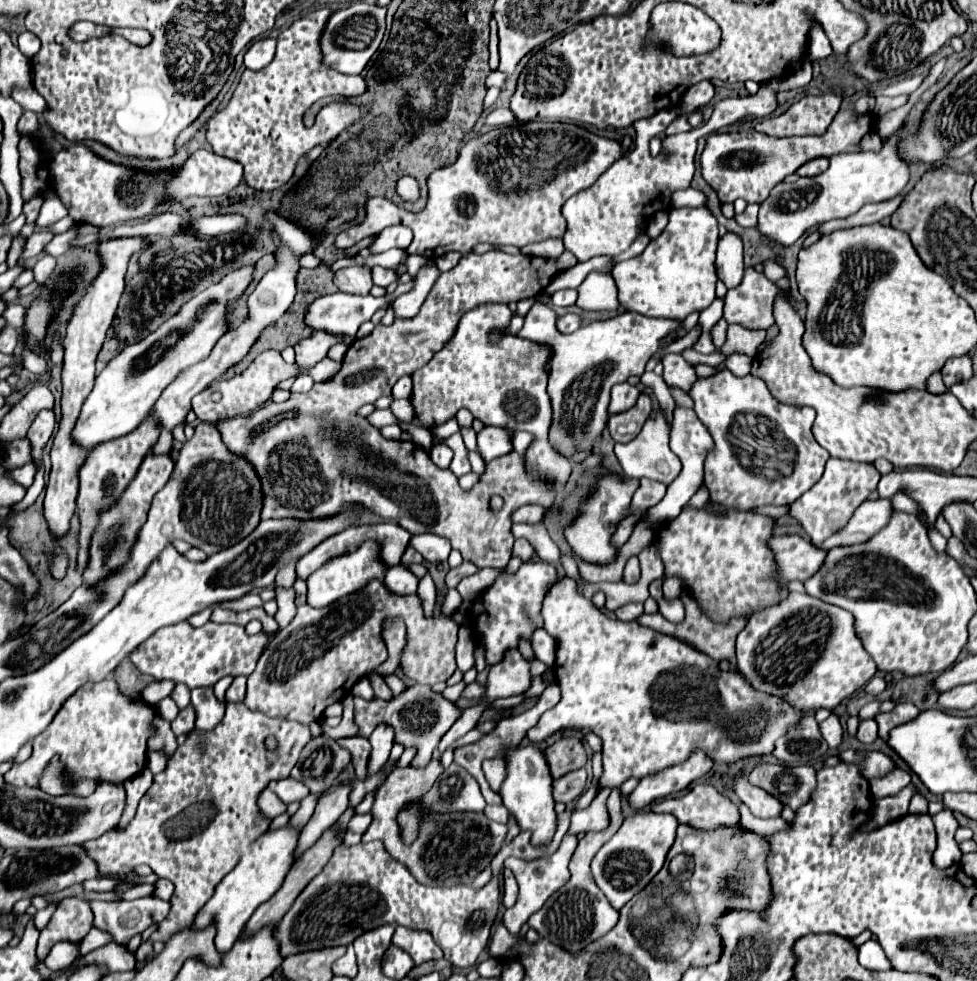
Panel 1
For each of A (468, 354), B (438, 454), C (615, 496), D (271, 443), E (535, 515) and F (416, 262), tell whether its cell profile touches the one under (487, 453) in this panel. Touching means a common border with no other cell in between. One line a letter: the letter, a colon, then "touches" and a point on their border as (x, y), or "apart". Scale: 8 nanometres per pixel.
A: touches (500, 427)
B: apart
C: apart
D: touches (498, 456)
E: apart
F: apart

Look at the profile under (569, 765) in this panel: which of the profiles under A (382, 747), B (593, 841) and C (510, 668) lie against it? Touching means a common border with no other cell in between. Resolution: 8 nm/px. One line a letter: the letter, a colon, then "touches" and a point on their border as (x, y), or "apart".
A: apart
B: apart
C: apart

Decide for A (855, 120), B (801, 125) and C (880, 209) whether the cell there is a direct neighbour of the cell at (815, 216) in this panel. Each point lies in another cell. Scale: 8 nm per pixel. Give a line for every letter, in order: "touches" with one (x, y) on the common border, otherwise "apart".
A: touches (770, 191)
B: apart
C: touches (858, 210)

